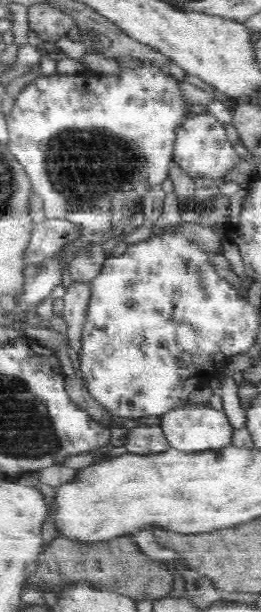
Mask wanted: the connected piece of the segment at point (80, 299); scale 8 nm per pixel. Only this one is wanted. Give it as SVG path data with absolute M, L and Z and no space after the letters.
M72 280L66 284L66 292L62 297L64 300L64 309L62 316L67 322L68 342L70 346L79 351L81 348L81 324L83 322L83 314L85 314L91 296L92 281L81 282L81 280Z

